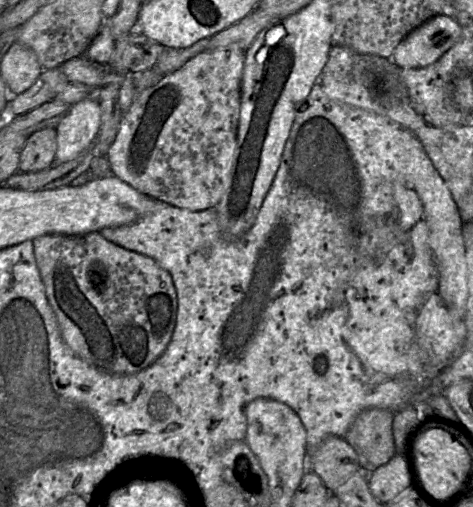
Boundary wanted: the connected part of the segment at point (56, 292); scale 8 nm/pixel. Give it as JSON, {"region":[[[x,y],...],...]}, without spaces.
{"region":[[[100,232],[74,236],[47,234],[32,242],[61,336],[78,357],[102,372],[129,375],[147,368],[164,352],[176,323],[177,297],[172,276],[154,259],[116,245]]]}

